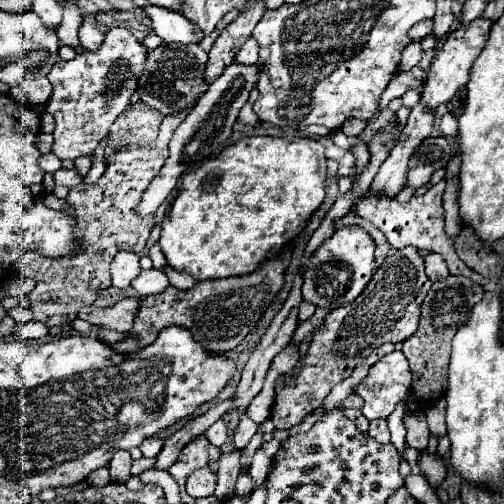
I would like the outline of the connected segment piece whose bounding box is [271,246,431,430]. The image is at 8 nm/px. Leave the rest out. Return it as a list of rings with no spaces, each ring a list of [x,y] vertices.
[[[413,246],[391,254],[381,268],[375,270],[369,286],[347,306],[333,310],[315,332],[309,354],[303,360],[303,368],[289,384],[277,380],[277,396],[271,410],[271,422],[279,430],[297,426],[307,414],[323,404],[335,384],[349,378],[353,368],[361,364],[373,348],[385,342],[405,342],[419,326],[421,302],[431,288],[431,280],[425,274],[423,260]]]

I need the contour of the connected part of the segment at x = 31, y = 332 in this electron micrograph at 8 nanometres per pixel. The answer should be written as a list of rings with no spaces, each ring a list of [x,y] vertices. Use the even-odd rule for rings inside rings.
[[[29,320],[25,324],[17,324],[17,330],[15,334],[21,338],[21,340],[39,340],[43,336],[47,336],[49,328],[41,322],[35,322],[35,320]]]

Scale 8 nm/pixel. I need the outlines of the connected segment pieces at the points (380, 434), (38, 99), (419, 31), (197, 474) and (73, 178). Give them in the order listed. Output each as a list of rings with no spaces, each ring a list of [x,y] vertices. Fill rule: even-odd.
[[[371,420],[371,426],[369,426],[369,436],[381,444],[387,444],[389,442],[389,428],[387,428],[387,420]]]
[[[35,78],[35,80],[27,80],[27,82],[21,82],[19,86],[11,88],[11,96],[21,102],[21,104],[29,104],[29,106],[41,106],[49,100],[49,94],[51,94],[51,86],[49,86],[49,80],[47,78]]]
[[[423,20],[423,22],[417,22],[411,30],[409,30],[409,36],[411,40],[417,40],[421,42],[425,36],[429,36],[433,32],[433,22],[431,20]]]
[[[205,466],[201,470],[195,470],[187,478],[187,492],[191,498],[205,498],[215,492],[215,484],[217,484],[215,472],[209,466]]]
[[[61,168],[53,174],[53,178],[55,178],[55,184],[63,184],[63,186],[69,186],[69,188],[77,186],[83,180],[83,176],[79,176],[79,172],[75,168],[71,168],[71,170]]]

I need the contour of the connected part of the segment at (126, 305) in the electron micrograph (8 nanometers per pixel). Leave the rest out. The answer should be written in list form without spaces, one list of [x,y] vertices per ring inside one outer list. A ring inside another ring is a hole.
[[[123,298],[111,308],[97,308],[97,306],[83,306],[79,310],[79,318],[95,326],[109,326],[113,330],[129,330],[133,326],[133,318],[137,314],[137,300]]]

